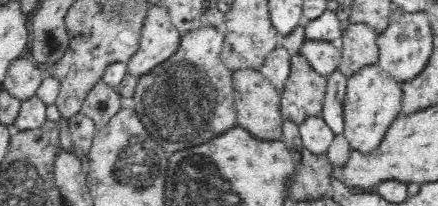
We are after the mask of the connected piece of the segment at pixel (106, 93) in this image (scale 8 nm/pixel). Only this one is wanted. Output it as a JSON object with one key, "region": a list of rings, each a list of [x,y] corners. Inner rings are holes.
{"region":[[[101,80],[84,98],[81,112],[94,120],[96,127],[102,131],[110,118],[121,108],[120,97],[116,88]]]}

